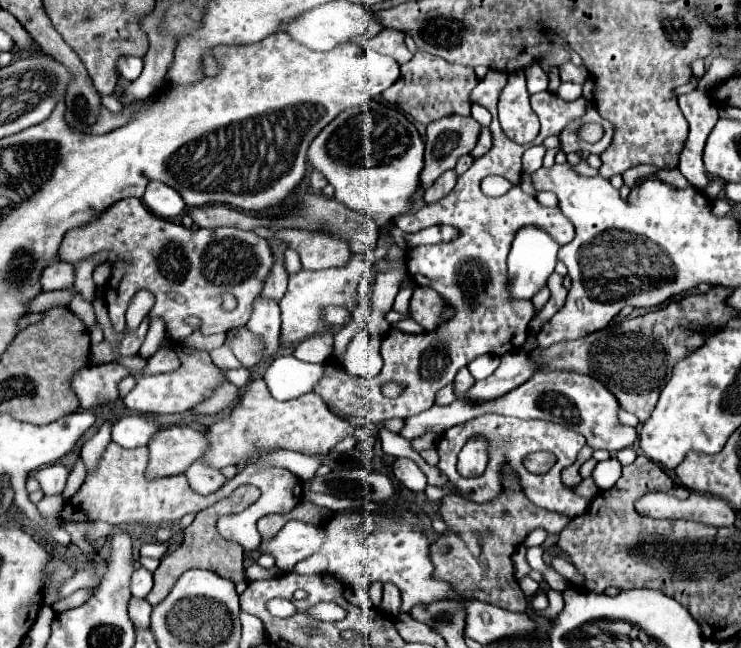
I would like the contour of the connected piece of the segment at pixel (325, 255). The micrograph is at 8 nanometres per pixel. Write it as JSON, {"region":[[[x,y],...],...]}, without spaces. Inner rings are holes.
{"region":[[[281,229],[281,231],[263,233],[263,239],[285,243],[285,247],[297,251],[301,257],[303,269],[315,271],[315,269],[343,267],[351,259],[351,251],[347,243],[325,233]]]}

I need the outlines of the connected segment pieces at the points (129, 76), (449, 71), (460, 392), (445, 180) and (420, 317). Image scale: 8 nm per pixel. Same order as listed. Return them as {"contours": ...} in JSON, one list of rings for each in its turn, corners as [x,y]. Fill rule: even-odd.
{"contours":[[[[133,55],[123,57],[121,61],[117,61],[117,71],[127,81],[135,81],[141,75],[141,71],[143,71],[143,59],[141,57],[133,57]]],[[[417,51],[415,57],[407,65],[403,65],[401,77],[387,91],[383,91],[381,97],[387,103],[403,109],[403,113],[411,115],[415,121],[429,125],[431,121],[437,121],[447,115],[469,115],[471,105],[467,99],[469,99],[471,89],[477,83],[479,83],[479,79],[477,79],[473,67],[451,65],[441,57]]],[[[463,367],[463,369],[457,373],[455,381],[453,381],[455,397],[463,397],[463,395],[465,395],[465,391],[467,391],[473,383],[475,383],[475,379],[473,379],[473,377],[471,377],[471,373],[467,371],[467,367]]],[[[447,171],[443,177],[439,177],[439,179],[425,191],[425,195],[423,195],[425,203],[433,203],[433,201],[437,201],[437,199],[443,199],[443,195],[447,195],[447,193],[455,187],[455,181],[457,181],[455,171]]],[[[415,287],[413,289],[413,297],[409,303],[409,315],[413,321],[417,321],[423,329],[435,329],[439,327],[441,321],[441,313],[445,309],[443,299],[429,287]]]]}

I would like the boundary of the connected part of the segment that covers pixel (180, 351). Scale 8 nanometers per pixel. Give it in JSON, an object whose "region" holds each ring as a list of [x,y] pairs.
{"region":[[[177,347],[175,351],[179,355],[181,367],[173,373],[161,373],[161,375],[141,373],[145,369],[145,361],[139,356],[121,357],[119,355],[115,359],[117,363],[125,365],[137,381],[135,387],[129,391],[129,395],[123,399],[131,411],[137,411],[137,413],[183,413],[187,409],[193,409],[203,399],[207,399],[209,393],[213,391],[213,387],[217,387],[217,383],[225,381],[223,373],[213,365],[207,351],[197,351],[191,347]]]}

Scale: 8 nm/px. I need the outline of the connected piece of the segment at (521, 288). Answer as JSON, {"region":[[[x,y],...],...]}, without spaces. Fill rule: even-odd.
{"region":[[[525,225],[515,233],[515,239],[511,243],[507,267],[509,267],[509,291],[515,299],[531,299],[545,283],[547,277],[553,273],[555,263],[557,263],[557,251],[559,243],[549,237],[547,231],[535,225]]]}

